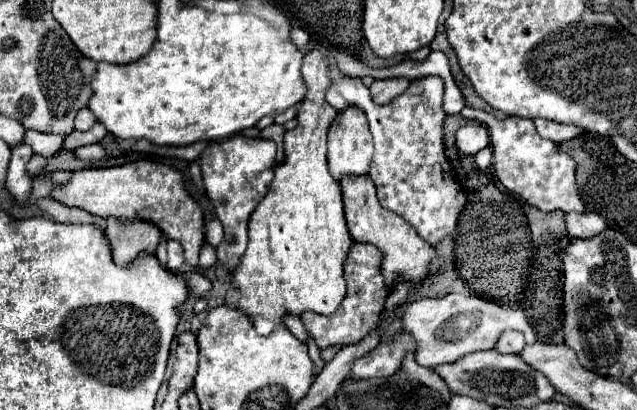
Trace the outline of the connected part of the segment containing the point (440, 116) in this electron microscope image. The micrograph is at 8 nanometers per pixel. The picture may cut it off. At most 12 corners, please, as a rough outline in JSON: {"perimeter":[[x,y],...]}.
{"perimeter":[[439,77],[375,105],[361,79],[327,91],[375,141],[379,203],[433,247],[467,203],[443,151]]}

